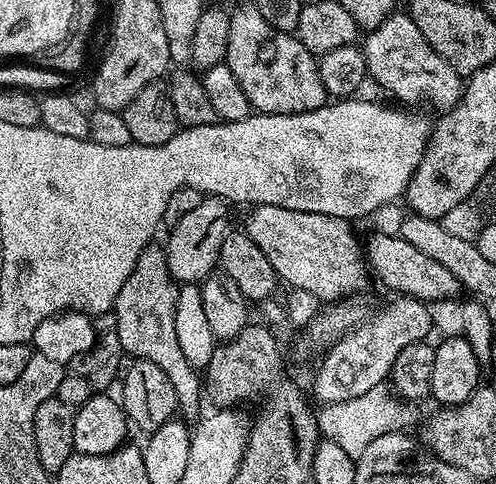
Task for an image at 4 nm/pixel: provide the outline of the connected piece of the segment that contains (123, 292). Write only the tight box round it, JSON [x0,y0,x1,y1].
[111,244,203,419]

